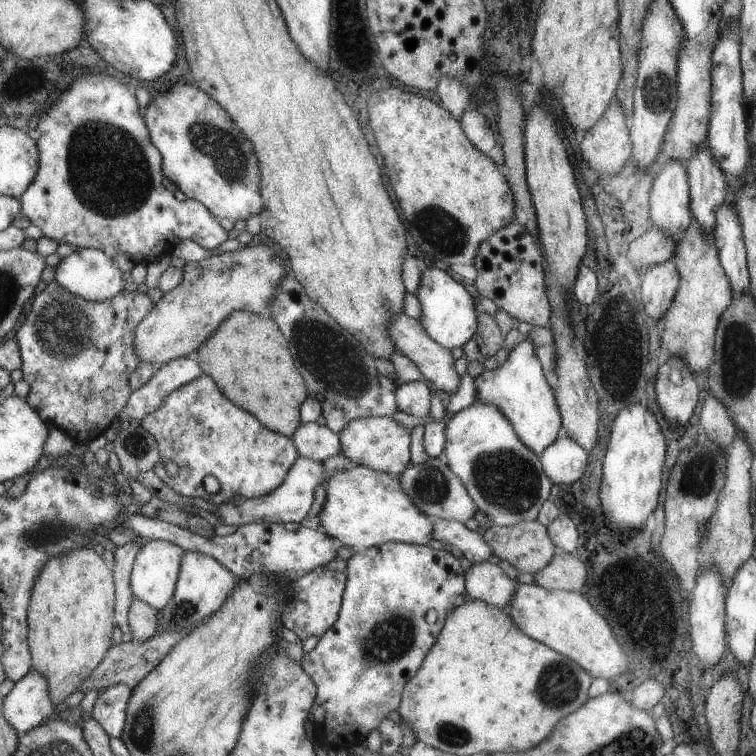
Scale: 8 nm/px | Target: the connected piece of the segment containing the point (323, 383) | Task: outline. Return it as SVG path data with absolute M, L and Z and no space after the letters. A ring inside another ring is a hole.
M289 275L278 284L268 312L273 320L279 320L283 336L291 340L291 350L295 346L295 364L299 364L299 372L303 370L305 348L303 380L307 380L308 396L321 403L324 425L338 434L353 419L391 417L398 410L395 392L402 384L394 366L387 359L371 357L347 329L341 328L305 294L305 288Z

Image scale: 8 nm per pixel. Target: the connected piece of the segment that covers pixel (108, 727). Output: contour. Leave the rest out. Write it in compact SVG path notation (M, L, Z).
M116 684L100 690L95 697L91 718L98 721L109 737L119 737L125 722L125 709L132 689L125 684Z

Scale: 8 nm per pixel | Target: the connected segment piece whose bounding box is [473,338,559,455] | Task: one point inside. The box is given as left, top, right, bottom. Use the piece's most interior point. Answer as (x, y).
(517, 387)

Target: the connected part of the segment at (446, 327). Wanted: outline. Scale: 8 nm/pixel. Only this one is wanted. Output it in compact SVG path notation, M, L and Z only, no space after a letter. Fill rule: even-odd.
M427 267L421 274L414 295L420 304L419 320L426 335L437 344L451 350L462 347L478 330L475 326L475 312L473 312L473 300L467 294L467 290L461 286L461 282L455 282L445 271L435 267Z

